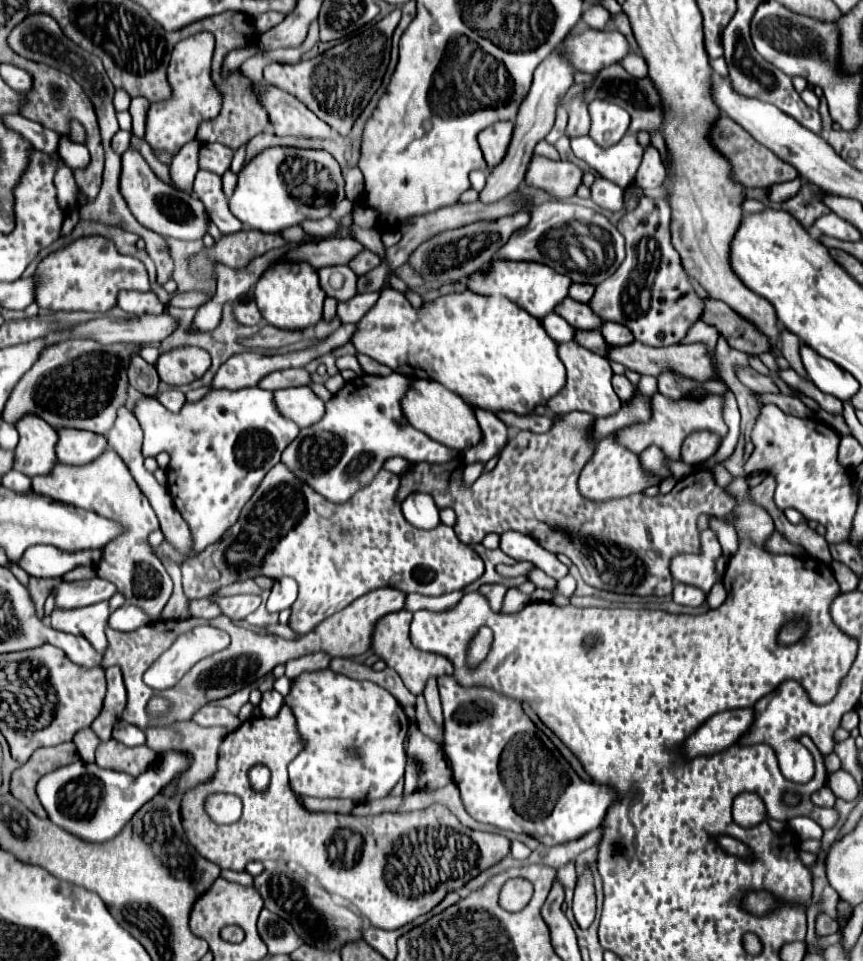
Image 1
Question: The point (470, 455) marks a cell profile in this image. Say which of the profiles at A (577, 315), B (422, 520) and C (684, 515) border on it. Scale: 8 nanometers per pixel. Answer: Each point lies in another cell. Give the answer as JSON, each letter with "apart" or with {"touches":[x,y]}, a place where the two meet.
{"A":"apart","B":"apart","C":{"touches":[505,446]}}

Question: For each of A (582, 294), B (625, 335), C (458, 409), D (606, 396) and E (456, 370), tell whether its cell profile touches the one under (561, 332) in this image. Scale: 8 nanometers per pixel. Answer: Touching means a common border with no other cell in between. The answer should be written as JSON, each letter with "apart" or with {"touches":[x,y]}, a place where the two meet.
{"A":"apart","B":"apart","C":"apart","D":{"touches":[566,343]},"E":{"touches":[546,332]}}

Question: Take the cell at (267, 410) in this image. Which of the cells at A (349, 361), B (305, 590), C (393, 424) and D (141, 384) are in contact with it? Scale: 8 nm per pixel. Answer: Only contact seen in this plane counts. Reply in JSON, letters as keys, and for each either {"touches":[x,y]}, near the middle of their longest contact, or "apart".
{"A":"apart","B":{"touches":[256,489]},"C":{"touches":[289,444]},"D":{"touches":[148,396]}}

